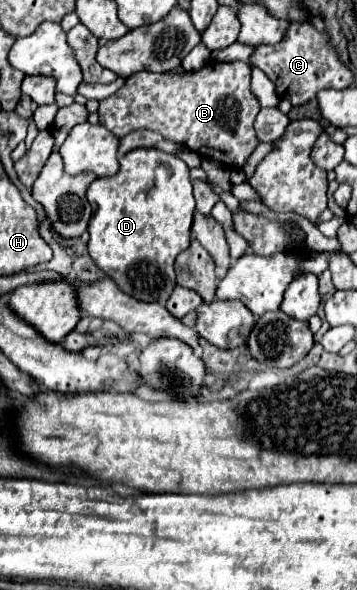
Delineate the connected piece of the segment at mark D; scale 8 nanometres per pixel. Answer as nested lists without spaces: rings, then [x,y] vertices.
[[[135,149],[121,157],[119,163],[116,175],[97,177],[87,189],[87,199],[93,207],[93,217],[89,221],[89,255],[93,263],[123,289],[123,293],[139,301],[163,305],[177,285],[173,271],[175,257],[189,247],[189,229],[195,209],[189,167],[175,155],[159,149]]]

